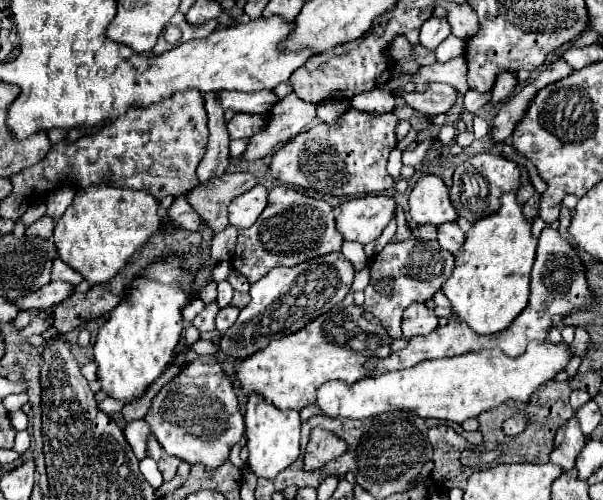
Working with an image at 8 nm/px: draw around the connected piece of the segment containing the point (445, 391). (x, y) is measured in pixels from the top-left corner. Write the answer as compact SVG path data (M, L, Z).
M532 341L520 357L508 357L500 353L500 349L484 349L448 359L422 361L410 369L386 371L350 385L342 381L328 381L320 387L320 391L316 391L314 405L328 417L368 419L380 413L410 411L420 417L464 423L466 419L478 417L504 401L528 401L540 385L552 381L570 361L572 349L566 341Z

